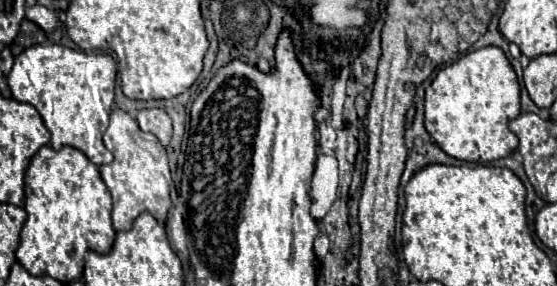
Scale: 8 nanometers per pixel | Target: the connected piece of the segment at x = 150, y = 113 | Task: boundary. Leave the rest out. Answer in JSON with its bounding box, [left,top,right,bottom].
[137,108,171,146]

